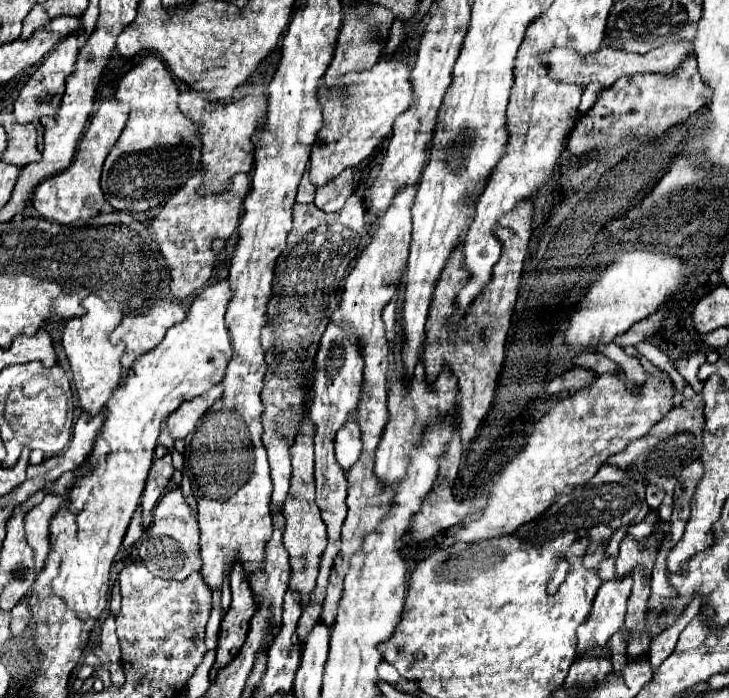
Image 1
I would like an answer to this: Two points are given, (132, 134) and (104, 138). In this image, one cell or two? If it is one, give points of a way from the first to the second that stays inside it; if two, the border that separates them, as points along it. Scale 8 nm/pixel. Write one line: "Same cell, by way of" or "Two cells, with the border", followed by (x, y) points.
Two cells, with the border (107, 207), (100, 184), (102, 168), (109, 151), (121, 136), (128, 119), (128, 105), (125, 102), (116, 102), (114, 98)

